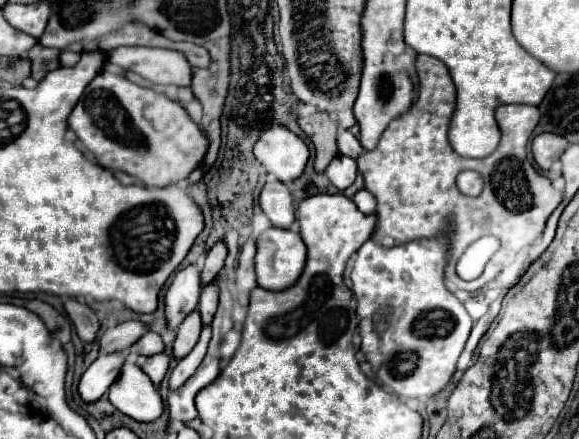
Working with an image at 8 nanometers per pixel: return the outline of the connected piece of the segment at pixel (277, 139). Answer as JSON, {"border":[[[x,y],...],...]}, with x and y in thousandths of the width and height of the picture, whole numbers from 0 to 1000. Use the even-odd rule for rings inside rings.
{"border":[[[491,287],[463,292],[439,333],[439,355],[453,369],[463,396],[497,419],[511,410],[532,369],[532,333]]]}

